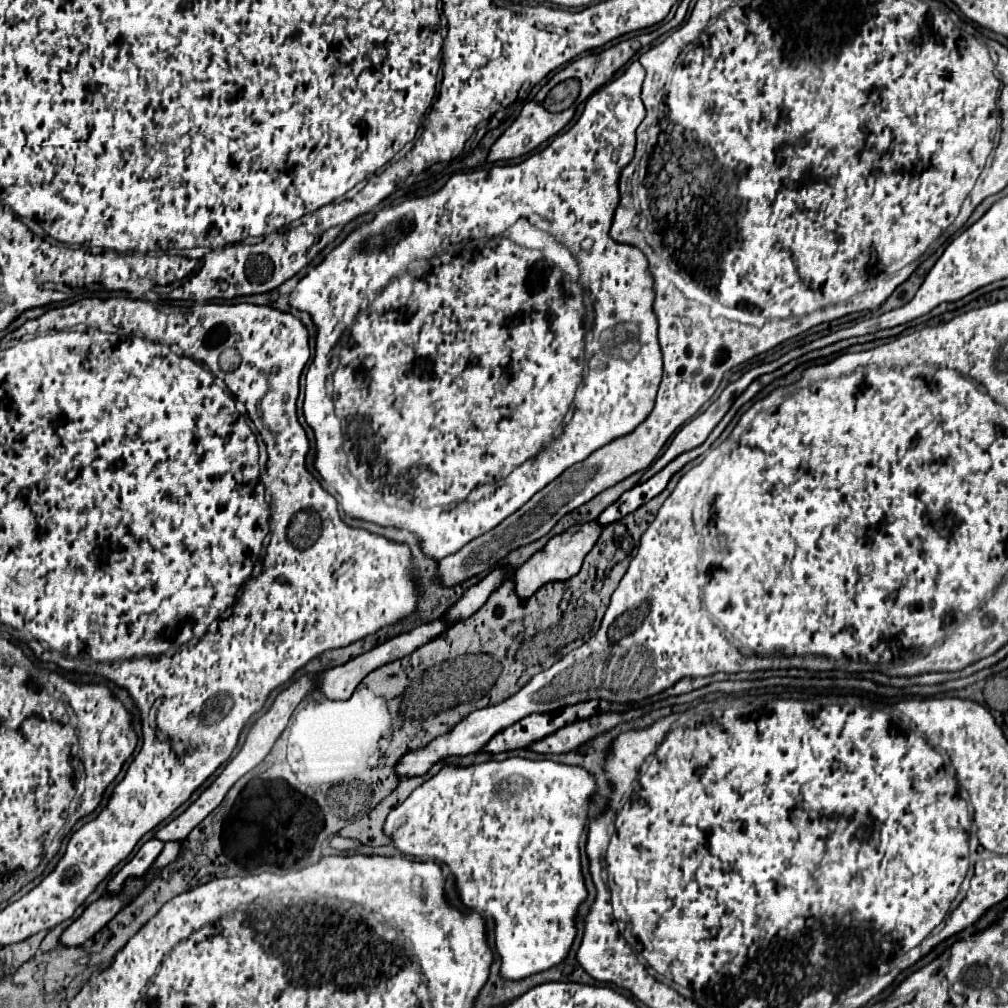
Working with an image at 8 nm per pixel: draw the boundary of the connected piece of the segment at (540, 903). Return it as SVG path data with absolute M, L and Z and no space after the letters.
M508 757L504 761L484 761L478 765L452 765L452 763L444 763L442 769L430 777L426 783L422 783L420 787L416 787L416 791L412 791L412 795L396 809L392 809L392 813L388 815L386 823L384 823L384 835L390 837L392 845L396 851L400 853L408 853L408 855L416 855L416 857L434 857L434 859L442 859L452 875L456 877L456 889L460 895L460 901L478 913L489 913L494 918L494 941L496 941L496 951L500 955L500 977L506 981L520 981L524 977L542 973L546 969L552 969L556 965L560 965L568 953L570 947L574 943L576 937L576 913L578 907L586 899L586 883L584 883L584 875L582 875L582 867L580 867L580 837L584 833L584 825L588 823L588 815L590 815L590 803L592 797L596 795L596 777L592 777L585 769L578 765L564 765L564 763L554 763L550 759L526 759L526 757Z

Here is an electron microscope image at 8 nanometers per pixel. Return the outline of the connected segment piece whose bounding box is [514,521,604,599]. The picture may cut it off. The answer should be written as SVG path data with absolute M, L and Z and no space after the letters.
M590 521L590 523L582 523L582 525L572 525L564 533L552 537L542 551L534 553L524 565L520 565L516 569L514 579L516 579L516 591L518 591L518 595L522 599L526 599L538 587L542 587L548 581L556 581L556 579L562 581L562 579L570 579L572 575L576 575L576 571L580 571L580 565L582 565L584 557L588 555L588 551L594 547L596 539L600 537L600 531L602 529L604 527L598 521Z

